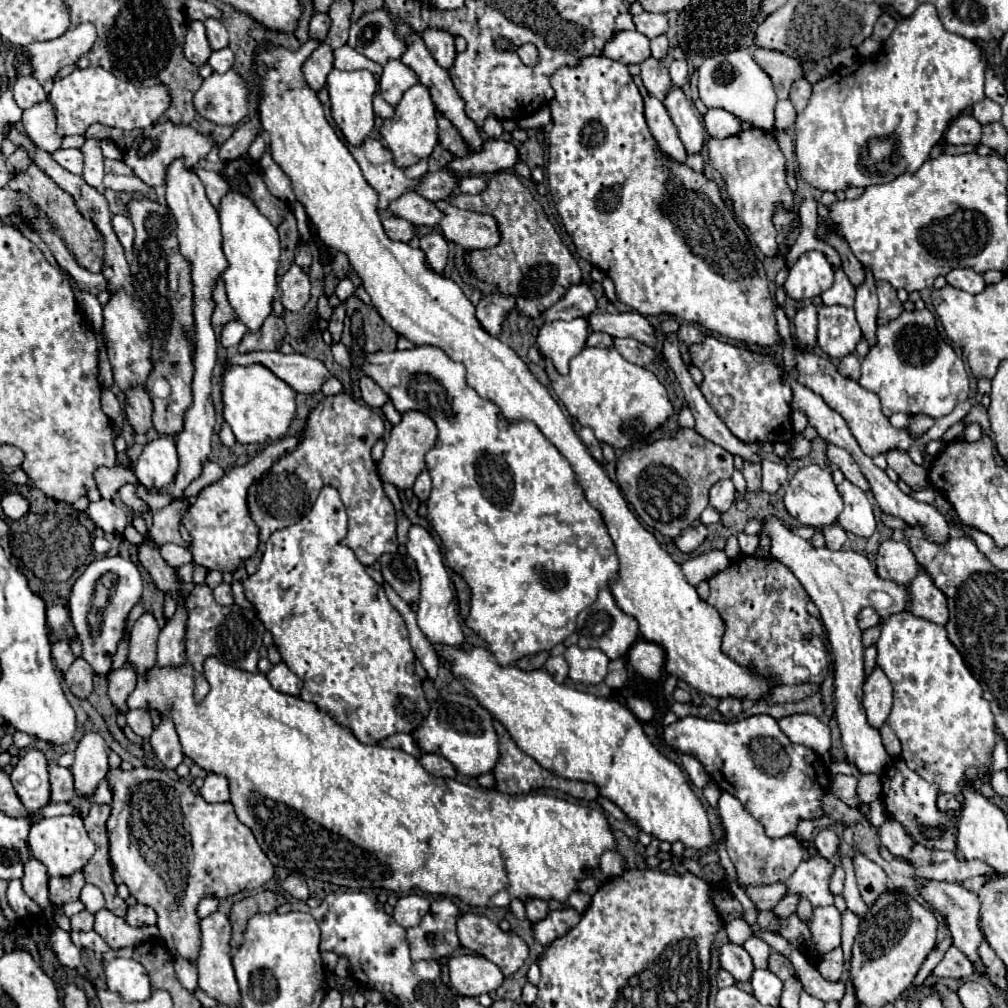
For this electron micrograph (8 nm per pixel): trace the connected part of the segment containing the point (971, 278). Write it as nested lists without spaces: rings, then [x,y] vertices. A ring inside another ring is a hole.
[[[956,268],[956,270],[946,274],[946,280],[950,286],[960,288],[960,290],[970,292],[970,294],[978,294],[986,286],[984,278],[978,272],[974,272],[972,268]]]

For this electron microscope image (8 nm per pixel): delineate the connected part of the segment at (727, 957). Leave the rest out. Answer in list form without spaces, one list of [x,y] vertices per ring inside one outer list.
[[[726,940],[718,948],[718,956],[720,956],[720,966],[724,970],[728,970],[736,980],[748,982],[748,974],[752,974],[754,966],[752,966],[750,954],[746,954],[746,950],[742,946],[732,944],[732,942]]]

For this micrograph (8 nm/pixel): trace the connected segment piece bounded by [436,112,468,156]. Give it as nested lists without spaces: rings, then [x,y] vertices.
[[[442,112],[436,114],[436,120],[438,120],[438,140],[442,148],[450,150],[454,156],[468,154],[468,146],[464,146],[464,138],[456,130],[456,126],[446,116],[442,116]]]

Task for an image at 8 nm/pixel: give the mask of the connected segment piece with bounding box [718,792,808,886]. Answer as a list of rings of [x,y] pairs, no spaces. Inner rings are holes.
[[[722,792],[718,800],[718,812],[726,828],[726,850],[730,854],[730,860],[736,866],[738,882],[742,886],[760,886],[760,884],[772,884],[772,882],[786,880],[794,874],[798,864],[804,858],[808,858],[808,852],[802,850],[798,838],[794,836],[776,838],[776,840],[768,838],[764,832],[764,826],[732,794]]]

